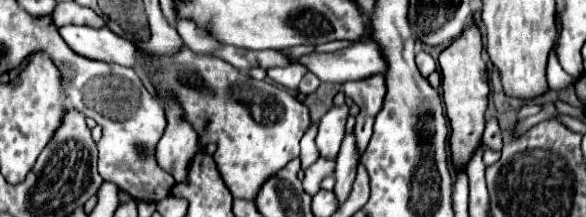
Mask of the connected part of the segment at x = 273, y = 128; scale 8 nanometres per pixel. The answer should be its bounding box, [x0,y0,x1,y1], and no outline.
[59,24,313,200]

